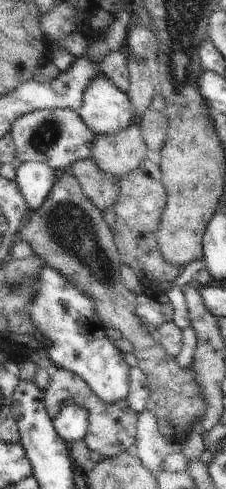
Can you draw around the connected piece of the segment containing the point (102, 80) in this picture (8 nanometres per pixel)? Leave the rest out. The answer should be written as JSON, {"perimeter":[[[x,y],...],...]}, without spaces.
{"perimeter":[[[102,73],[88,83],[78,112],[90,130],[98,135],[114,134],[130,126],[135,115],[127,93]]]}

